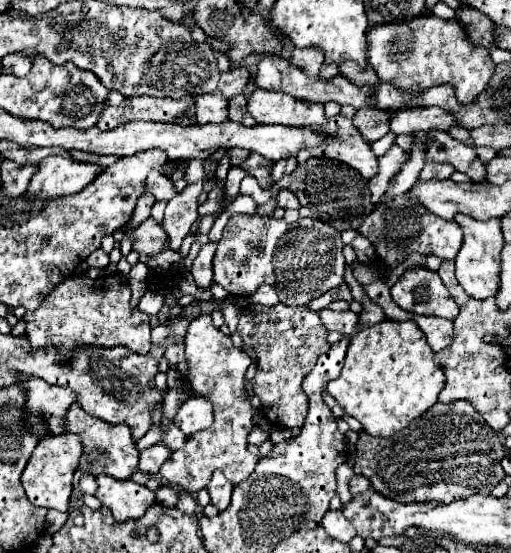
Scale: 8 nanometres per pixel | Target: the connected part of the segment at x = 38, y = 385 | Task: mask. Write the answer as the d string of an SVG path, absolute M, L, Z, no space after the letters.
M36 376L24 378L20 380L20 384L26 386L26 394L28 394L26 406L30 410L44 414L46 424L52 434L66 434L68 428L66 424L62 424L62 420L66 420L66 412L70 404L78 402L78 396L74 396L70 388L50 386L42 378L36 378Z

